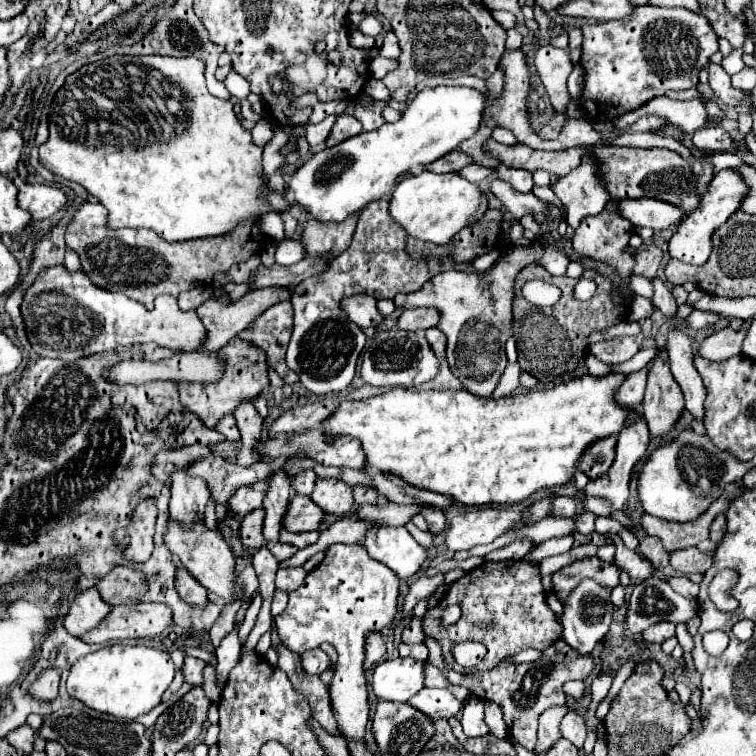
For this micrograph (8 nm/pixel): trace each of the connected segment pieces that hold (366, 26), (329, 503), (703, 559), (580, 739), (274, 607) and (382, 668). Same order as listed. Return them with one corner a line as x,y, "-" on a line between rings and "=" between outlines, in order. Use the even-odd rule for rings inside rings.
367,15
361,23
359,23
359,27
357,27
361,33
365,33
365,35
371,35
371,37
377,37
377,35
381,35
381,33
385,33
385,27
383,27
383,23
375,17
375,15
=
317,479
311,499
325,511
335,515
347,515
353,505
353,491
349,485
337,479
=
691,547
691,549
671,553
671,565
683,575
705,573
713,565
713,557
709,553
699,551
697,547
=
569,709
569,713
561,721
561,735
567,741
571,741
577,749
583,747
587,733
585,733
585,723
583,723
581,713
577,713
575,709
=
275,589
273,593
273,603
271,603
271,613
274,617
281,614
287,605
287,593
281,589
=
397,657
379,663
373,671
373,691
383,701
409,701
425,685
423,663

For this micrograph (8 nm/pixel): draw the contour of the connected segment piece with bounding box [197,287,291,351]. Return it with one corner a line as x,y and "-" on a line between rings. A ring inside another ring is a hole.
265,287
265,289
257,289
257,291
251,291
247,293
245,297
241,297
239,301
231,303
231,305
223,305
219,303
217,299
207,299
205,303
201,303
197,307
197,315
199,319
203,321
205,329
207,329
207,339
205,339
205,345
201,347
201,351
219,351
221,347
225,347
229,343
229,339
233,339
237,333
241,333
243,329
247,329
261,313
265,313
265,309
273,307
275,303
283,301
283,299
289,299
291,295
291,289
277,289
277,287

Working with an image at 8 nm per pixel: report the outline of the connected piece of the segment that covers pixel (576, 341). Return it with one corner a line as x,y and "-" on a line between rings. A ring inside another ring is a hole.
538,264
528,265
516,277
513,299
513,337
517,341
519,365
521,365
523,371
537,377
545,387
553,385
567,371
573,371
577,367
577,363
587,353
585,339
591,331
611,327
611,325
619,323
621,319
625,319
625,313
627,313
625,305
617,307
609,299
609,293
613,289
619,289
619,287
615,283
611,283
609,279
597,275
597,273
595,273
595,283
597,283
595,295
589,301
577,301
575,293
573,293
573,289
577,285
577,279
567,276
552,276
-
535,279
557,285
563,291
563,295
553,307
539,309
523,297
521,291
523,284

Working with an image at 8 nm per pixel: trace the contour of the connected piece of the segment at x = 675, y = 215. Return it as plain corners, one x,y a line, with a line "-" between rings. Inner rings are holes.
623,199
619,203
619,215
629,219
635,227
651,227
651,229
669,229
685,219
685,211
675,205
653,201
653,199

